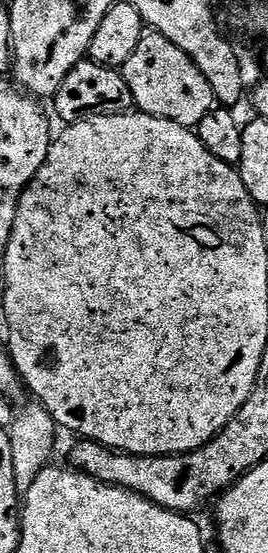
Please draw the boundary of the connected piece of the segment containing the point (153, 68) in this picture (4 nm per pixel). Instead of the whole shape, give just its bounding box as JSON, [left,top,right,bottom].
[121,30,217,129]

